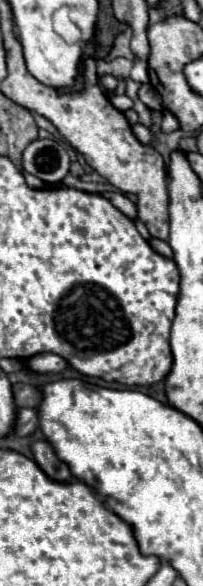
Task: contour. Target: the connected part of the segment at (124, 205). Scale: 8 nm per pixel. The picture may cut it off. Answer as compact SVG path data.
M104 191L104 193L100 193L104 199L108 199L108 201L112 201L112 205L116 205L126 217L130 217L130 219L136 219L136 205L128 199L128 197L124 197L122 193L116 193L116 191Z

